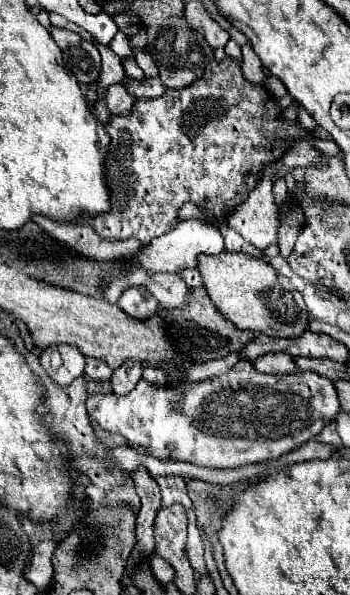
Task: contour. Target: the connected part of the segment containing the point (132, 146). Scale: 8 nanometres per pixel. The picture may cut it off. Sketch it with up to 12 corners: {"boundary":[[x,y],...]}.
{"boundary":[[241,61],[113,115],[113,207],[149,243],[185,201],[219,217],[295,141]]}

